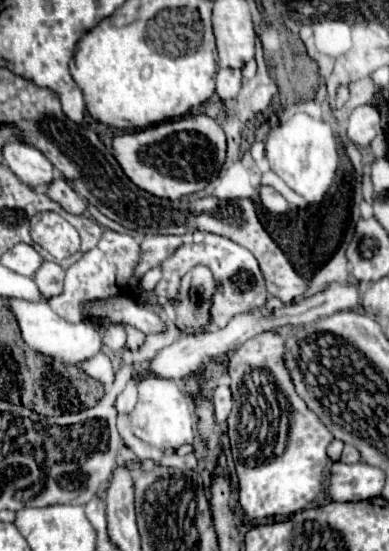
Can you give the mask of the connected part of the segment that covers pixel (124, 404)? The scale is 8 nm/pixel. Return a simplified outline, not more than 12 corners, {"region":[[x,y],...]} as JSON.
{"region":[[138,374],[126,384],[116,400],[118,412],[130,414],[136,404],[136,382],[148,374]]}

